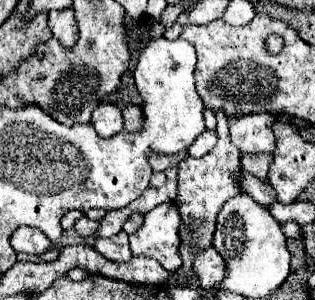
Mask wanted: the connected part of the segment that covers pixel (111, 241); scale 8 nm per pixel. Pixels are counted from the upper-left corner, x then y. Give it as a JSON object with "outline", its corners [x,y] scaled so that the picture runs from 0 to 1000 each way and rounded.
{"outline":[[[381,773],[356,793],[311,793],[298,807],[298,827],[343,867],[356,873],[413,873],[419,867],[419,840],[413,840],[413,813],[406,813],[406,780]]]}

